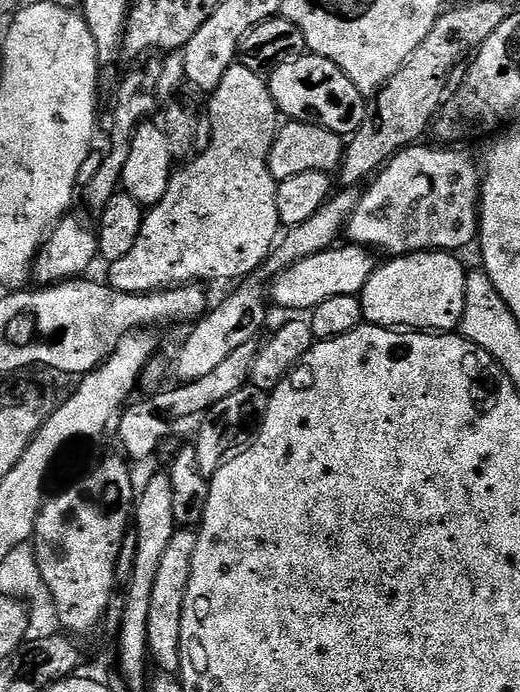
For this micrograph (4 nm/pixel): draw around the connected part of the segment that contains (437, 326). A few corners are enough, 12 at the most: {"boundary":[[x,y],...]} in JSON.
{"boundary":[[451,252],[381,263],[359,294],[379,328],[455,333],[468,272]]}

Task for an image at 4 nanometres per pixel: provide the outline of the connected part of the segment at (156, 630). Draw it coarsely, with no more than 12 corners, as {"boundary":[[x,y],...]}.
{"boundary":[[196,532],[166,542],[150,593],[148,655],[180,671],[184,592]]}

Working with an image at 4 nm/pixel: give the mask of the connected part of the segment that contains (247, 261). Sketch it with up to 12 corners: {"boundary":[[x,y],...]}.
{"boundary":[[238,62],[212,137],[107,265],[126,294],[243,281],[281,235],[278,109]]}

